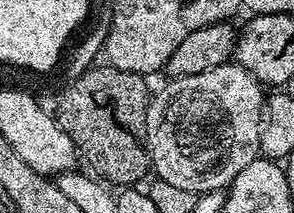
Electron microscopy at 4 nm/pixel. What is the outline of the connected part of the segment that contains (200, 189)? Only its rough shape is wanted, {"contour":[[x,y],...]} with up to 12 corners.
{"contour":[[238,64],[147,107],[154,177],[197,196],[260,157],[264,87]]}

